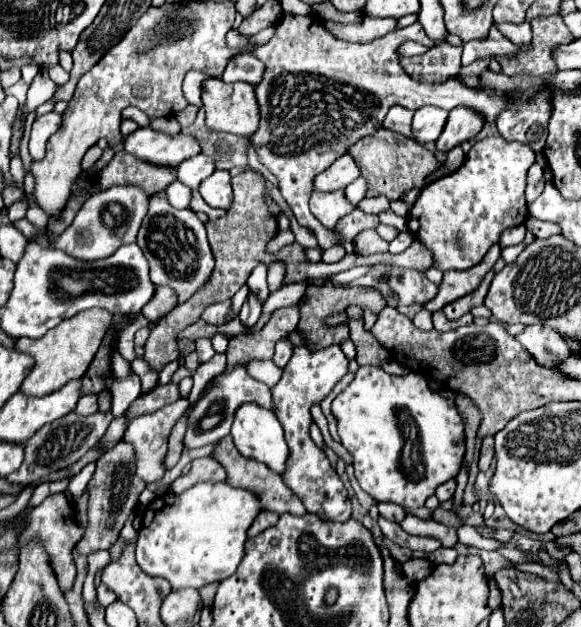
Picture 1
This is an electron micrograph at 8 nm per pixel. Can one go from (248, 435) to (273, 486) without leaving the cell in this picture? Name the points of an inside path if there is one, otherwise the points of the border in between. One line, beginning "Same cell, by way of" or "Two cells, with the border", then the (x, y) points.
Two cells, with the border (230, 435), (233, 437), (237, 450), (243, 456), (246, 456), (248, 459), (258, 460), (260, 463), (266, 464), (270, 471), (281, 475)

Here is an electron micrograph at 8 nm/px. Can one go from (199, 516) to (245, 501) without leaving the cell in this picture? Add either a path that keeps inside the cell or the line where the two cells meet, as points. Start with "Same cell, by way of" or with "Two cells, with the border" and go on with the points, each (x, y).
Same cell, by way of (225, 514)

